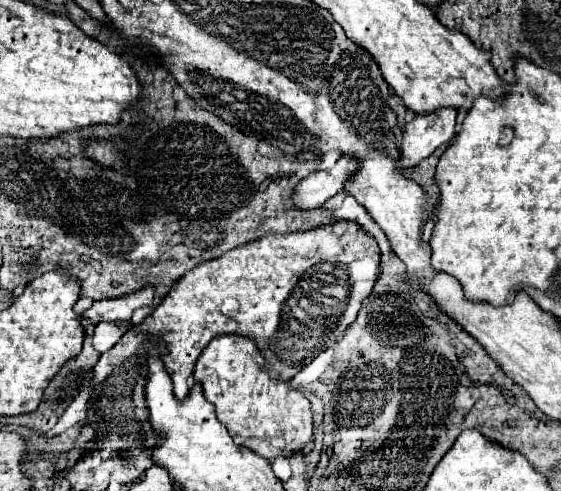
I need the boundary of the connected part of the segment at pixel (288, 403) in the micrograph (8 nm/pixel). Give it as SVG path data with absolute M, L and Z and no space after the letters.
M226 334L216 336L206 348L204 354L198 358L194 368L194 380L202 384L204 396L208 402L216 406L218 420L228 428L232 440L254 454L274 460L278 456L292 456L298 452L306 452L312 444L312 408L308 398L300 390L290 390L290 382L278 382L276 372L268 366L268 362L260 356L256 344L250 338Z

